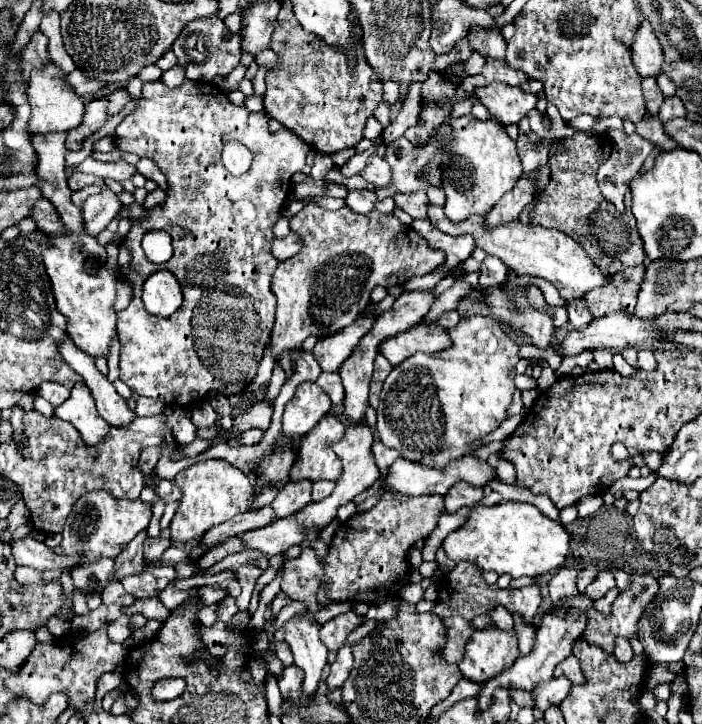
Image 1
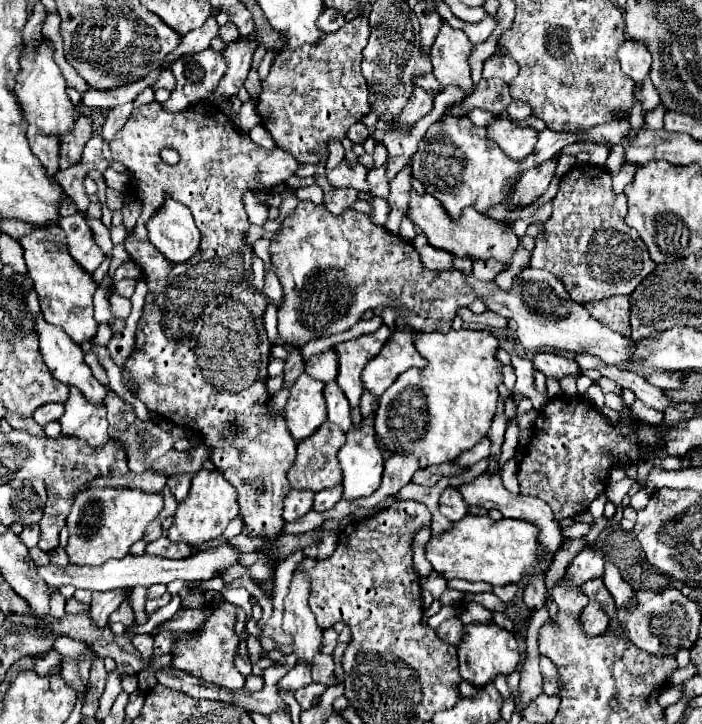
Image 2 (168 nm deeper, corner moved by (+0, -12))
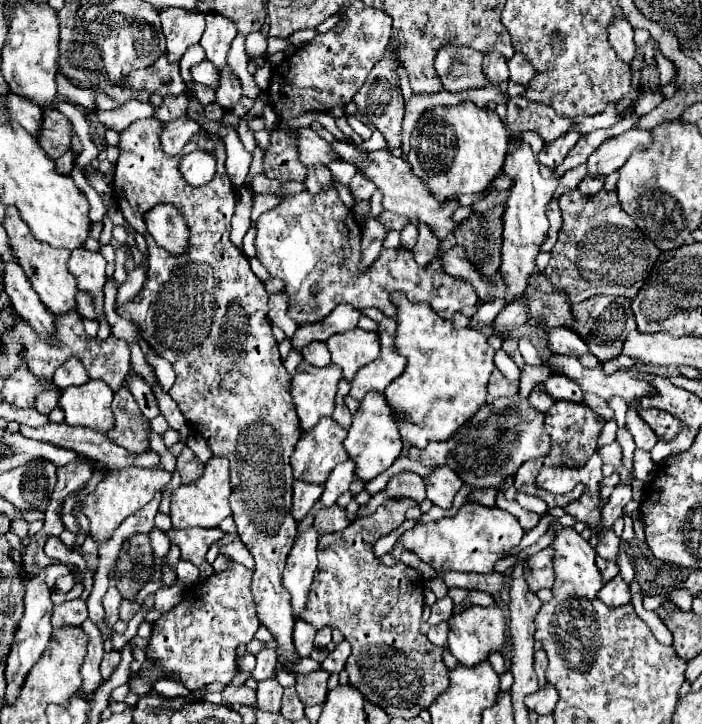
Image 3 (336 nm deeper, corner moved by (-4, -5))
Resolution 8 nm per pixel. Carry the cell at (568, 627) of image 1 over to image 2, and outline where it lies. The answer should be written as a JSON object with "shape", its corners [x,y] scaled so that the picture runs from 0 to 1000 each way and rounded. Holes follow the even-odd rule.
{"shape":[[[840,831],[832,845],[826,848],[826,865],[832,867],[832,873],[838,873],[840,878],[852,878],[852,876],[860,876],[863,867],[866,867],[866,848],[855,840],[852,831]]]}

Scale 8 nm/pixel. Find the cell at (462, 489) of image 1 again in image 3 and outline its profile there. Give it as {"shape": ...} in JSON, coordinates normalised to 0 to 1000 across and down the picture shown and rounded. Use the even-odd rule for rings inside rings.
{"shape":[[[621,645],[610,659],[604,659],[604,667],[607,689],[630,703],[644,700],[644,689],[658,673],[658,664],[641,645]]]}

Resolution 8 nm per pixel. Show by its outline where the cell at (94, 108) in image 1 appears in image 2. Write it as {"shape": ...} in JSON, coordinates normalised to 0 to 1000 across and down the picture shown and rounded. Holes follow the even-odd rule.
{"shape":[[[114,160],[108,166],[108,177],[100,185],[85,188],[85,199],[88,199],[85,202],[85,232],[97,232],[114,224],[117,207],[128,188],[131,188],[131,166],[123,160]]]}

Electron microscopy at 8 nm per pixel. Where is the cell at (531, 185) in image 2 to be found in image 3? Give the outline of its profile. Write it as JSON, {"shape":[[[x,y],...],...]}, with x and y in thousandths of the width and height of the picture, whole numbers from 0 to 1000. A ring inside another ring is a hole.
{"shape":[[[809,178],[803,186],[798,186],[792,195],[786,195],[783,200],[775,200],[775,206],[766,214],[766,222],[772,228],[798,228],[806,217],[806,211],[821,200],[821,195],[826,192],[826,184],[821,178]]]}

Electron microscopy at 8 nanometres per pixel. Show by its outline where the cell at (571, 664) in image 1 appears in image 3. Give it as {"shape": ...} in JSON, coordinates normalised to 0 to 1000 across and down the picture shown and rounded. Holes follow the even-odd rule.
{"shape":[[[766,891],[766,896],[761,899],[761,927],[764,927],[764,932],[766,932],[766,943],[769,943],[772,949],[778,946],[778,935],[775,935],[778,919],[781,919],[781,907],[778,907],[775,896],[769,896],[769,891]]]}

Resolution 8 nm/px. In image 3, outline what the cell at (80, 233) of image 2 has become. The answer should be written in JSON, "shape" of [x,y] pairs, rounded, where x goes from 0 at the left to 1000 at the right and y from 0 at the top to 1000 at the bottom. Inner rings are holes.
{"shape":[[[120,341],[105,344],[97,358],[97,372],[108,383],[111,399],[123,402],[134,413],[137,441],[148,435],[148,391],[151,391],[151,358],[142,349],[131,349]]]}

